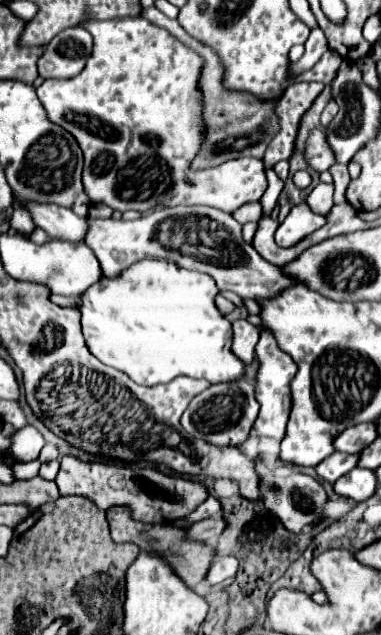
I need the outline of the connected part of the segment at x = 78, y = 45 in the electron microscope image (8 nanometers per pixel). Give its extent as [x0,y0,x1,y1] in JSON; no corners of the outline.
[38,27,92,79]

